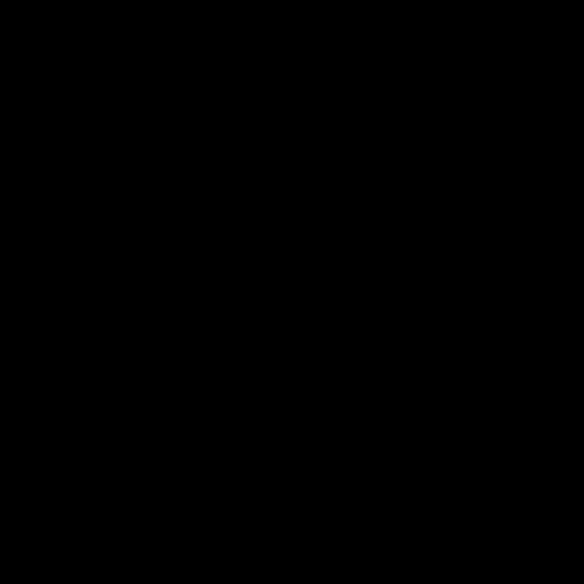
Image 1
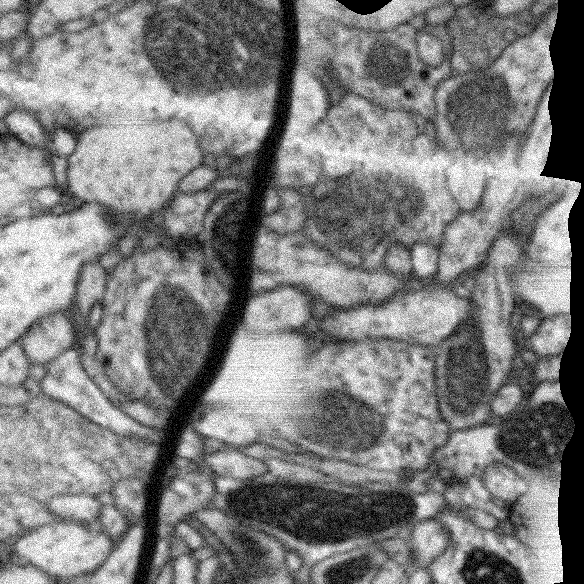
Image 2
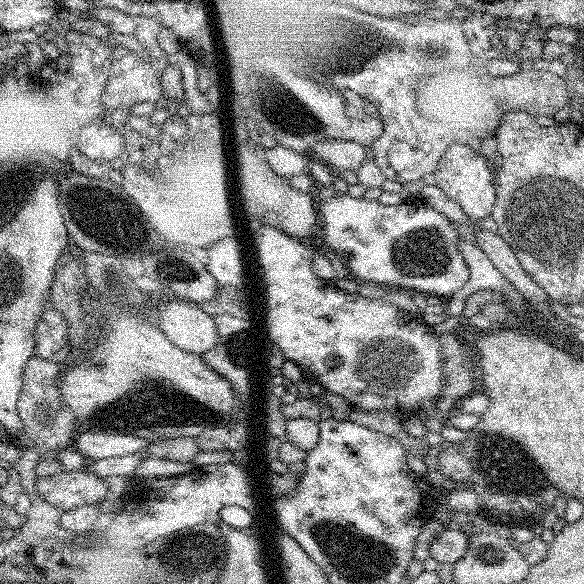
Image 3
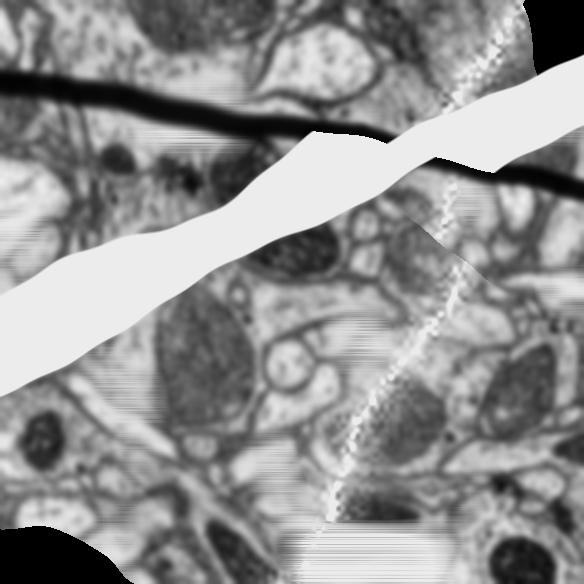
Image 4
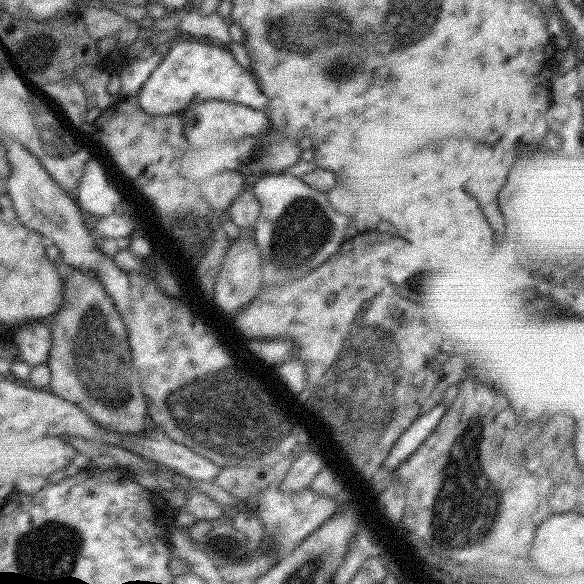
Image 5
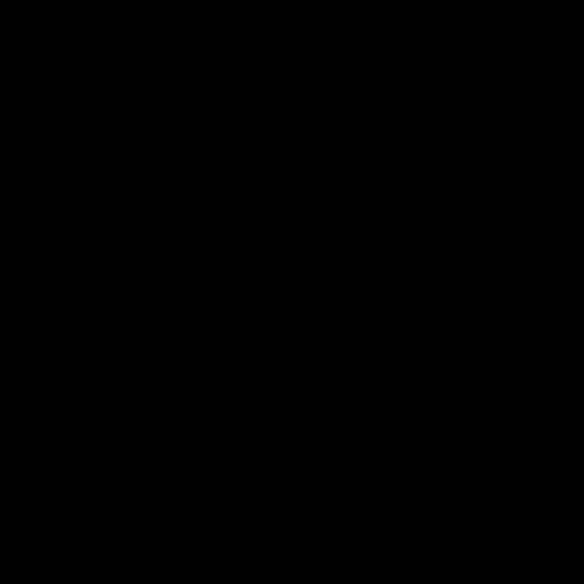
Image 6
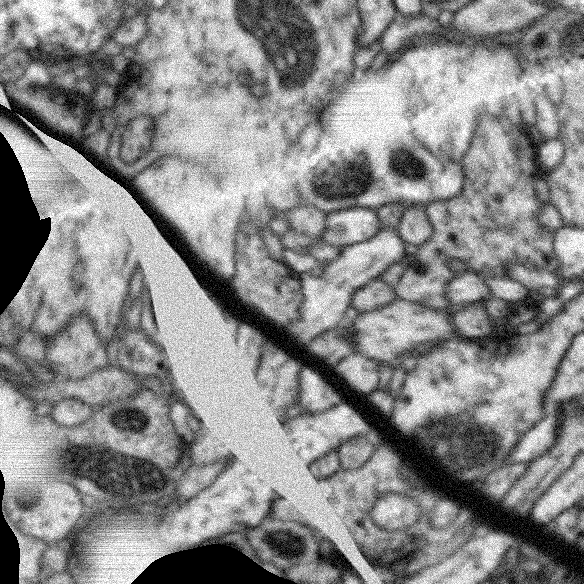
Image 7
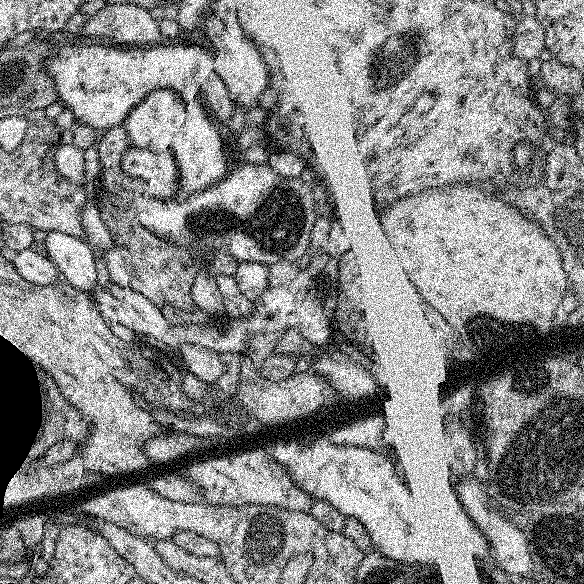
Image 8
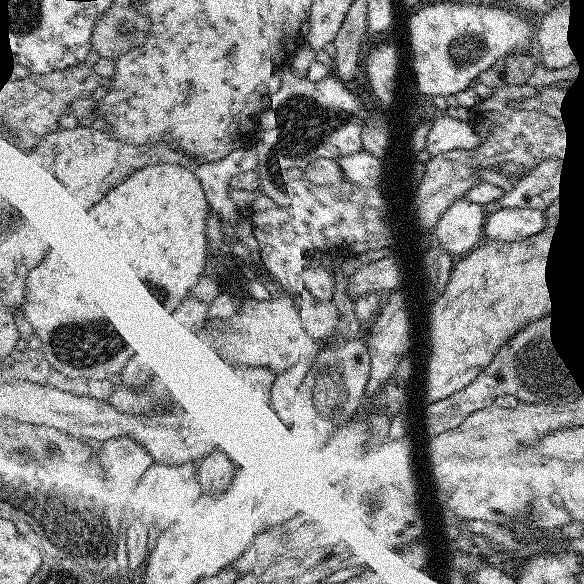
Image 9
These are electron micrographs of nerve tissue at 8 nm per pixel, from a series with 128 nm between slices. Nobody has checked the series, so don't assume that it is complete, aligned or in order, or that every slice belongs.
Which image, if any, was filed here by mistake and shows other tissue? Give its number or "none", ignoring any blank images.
3

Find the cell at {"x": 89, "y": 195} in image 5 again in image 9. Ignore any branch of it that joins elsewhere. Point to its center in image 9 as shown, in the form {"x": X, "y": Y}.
{"x": 460, "y": 225}

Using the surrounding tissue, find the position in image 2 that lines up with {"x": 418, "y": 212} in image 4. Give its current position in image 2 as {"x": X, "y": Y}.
{"x": 372, "y": 199}

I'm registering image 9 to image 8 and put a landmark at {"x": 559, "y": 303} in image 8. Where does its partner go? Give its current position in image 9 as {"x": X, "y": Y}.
{"x": 33, "y": 305}

